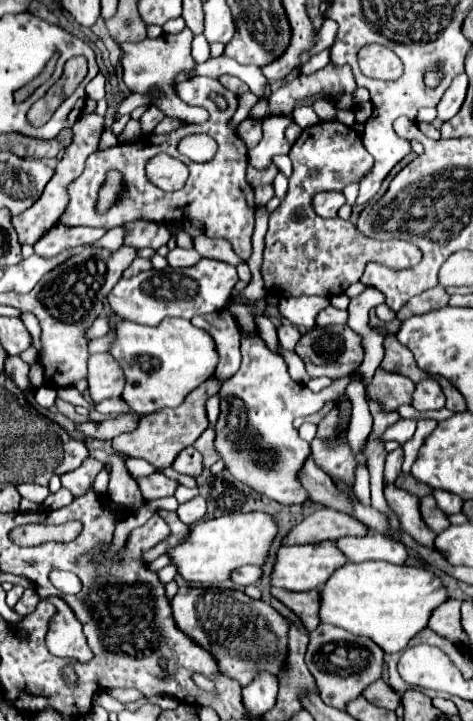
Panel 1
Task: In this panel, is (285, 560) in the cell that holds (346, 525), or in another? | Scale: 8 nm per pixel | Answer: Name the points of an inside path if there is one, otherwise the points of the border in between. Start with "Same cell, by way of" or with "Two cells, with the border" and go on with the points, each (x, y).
Two cells, with the border (283, 545), (293, 546), (304, 544), (317, 544), (325, 541), (335, 543)

